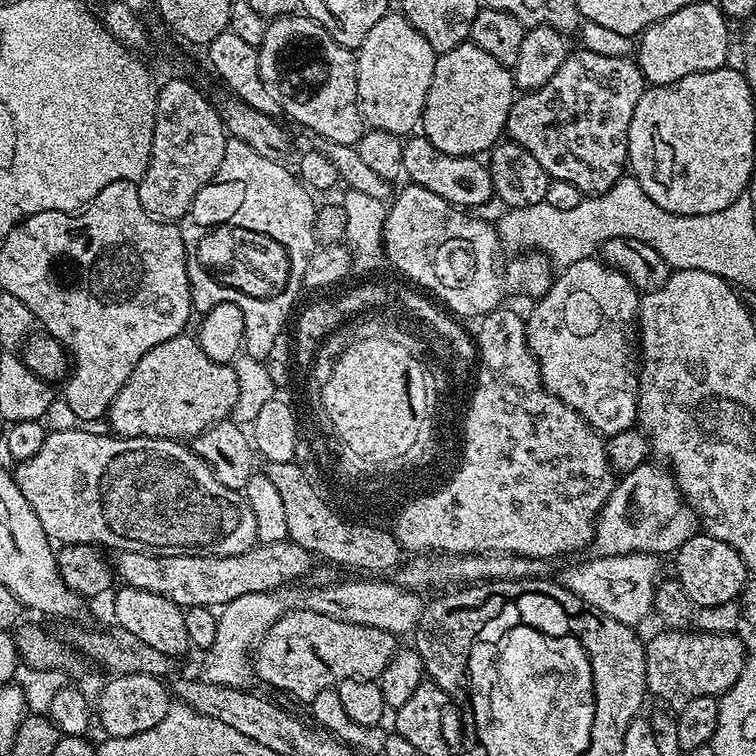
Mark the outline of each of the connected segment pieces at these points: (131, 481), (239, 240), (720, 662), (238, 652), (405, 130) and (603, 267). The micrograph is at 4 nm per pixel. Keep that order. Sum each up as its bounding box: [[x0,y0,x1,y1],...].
[[14,428,257,556],[178,139,318,297],[644,630,748,710],[202,578,422,689],[356,14,437,138],[526,258,641,438]]

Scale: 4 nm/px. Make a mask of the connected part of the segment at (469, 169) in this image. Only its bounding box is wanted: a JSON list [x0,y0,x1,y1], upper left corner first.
[401,134,493,210]

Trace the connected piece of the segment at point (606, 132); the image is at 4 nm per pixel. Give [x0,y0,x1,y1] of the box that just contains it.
[507,51,645,196]

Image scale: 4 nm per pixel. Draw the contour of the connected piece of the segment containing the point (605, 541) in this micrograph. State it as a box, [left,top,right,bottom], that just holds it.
[591,462,698,556]

